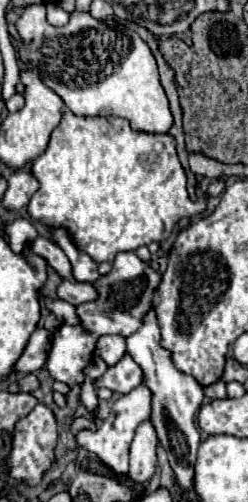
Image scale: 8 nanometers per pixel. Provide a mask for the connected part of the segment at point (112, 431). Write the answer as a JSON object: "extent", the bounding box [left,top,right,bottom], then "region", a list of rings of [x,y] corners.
{"extent":[74,381,152,475],"region":[[[142,381],[138,387],[134,387],[130,393],[122,395],[120,399],[114,401],[112,405],[112,411],[110,411],[110,417],[96,429],[96,431],[90,431],[90,429],[82,429],[74,441],[76,441],[76,447],[84,447],[92,453],[96,453],[112,471],[116,473],[122,473],[126,475],[128,473],[128,449],[130,449],[130,443],[132,443],[132,437],[134,437],[134,431],[136,427],[150,417],[150,411],[152,411],[152,395],[150,395],[150,389],[146,387],[146,383]]]}

